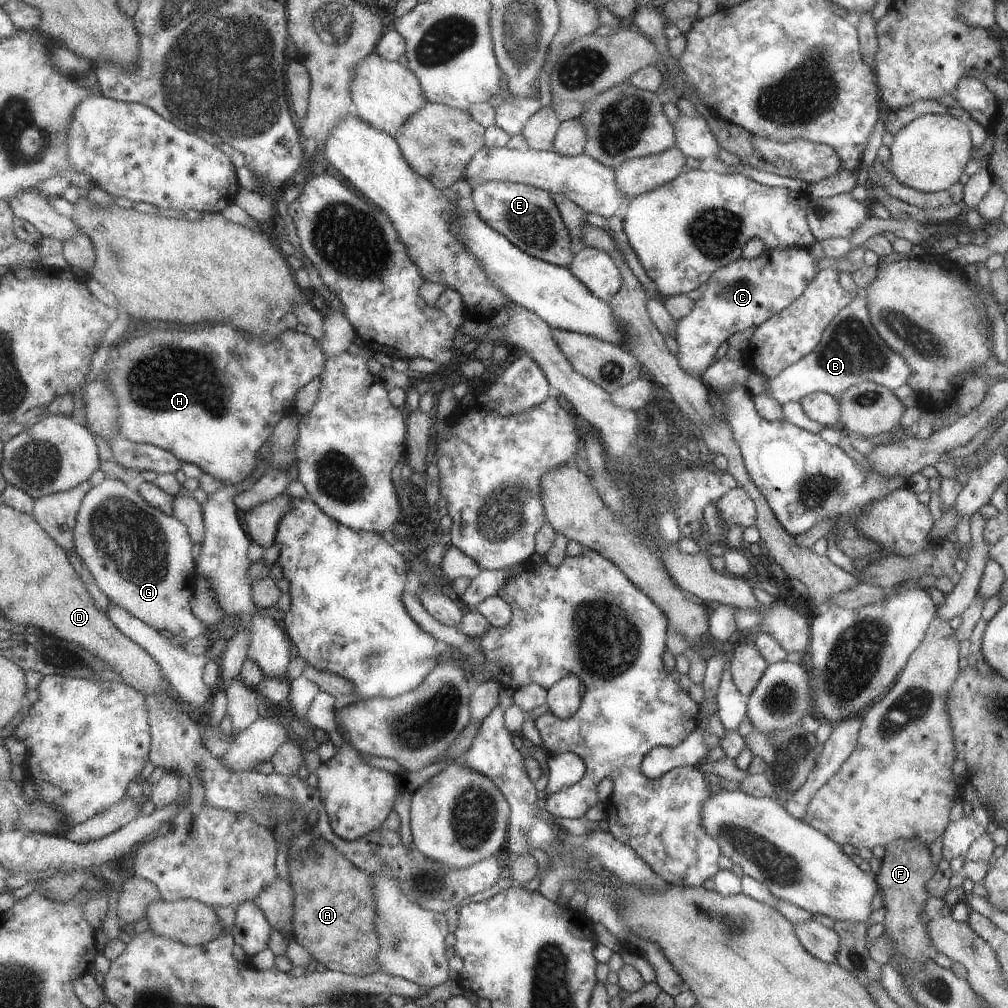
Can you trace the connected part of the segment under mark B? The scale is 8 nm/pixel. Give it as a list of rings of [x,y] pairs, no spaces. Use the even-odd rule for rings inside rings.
[[[858,288],[856,296],[853,296],[827,323],[816,348],[812,348],[803,358],[790,364],[787,368],[781,370],[779,374],[767,380],[766,394],[781,406],[790,400],[798,401],[802,395],[809,393],[827,393],[833,396],[833,394],[839,394],[848,386],[861,381],[877,383],[879,386],[891,390],[905,385],[911,374],[912,372],[909,370],[907,363],[882,341],[873,325],[870,324],[867,295],[863,289]]]

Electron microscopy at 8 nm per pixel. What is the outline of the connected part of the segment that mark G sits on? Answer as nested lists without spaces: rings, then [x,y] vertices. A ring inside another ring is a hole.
[[[105,478],[90,490],[82,502],[74,530],[74,548],[77,554],[93,573],[101,592],[111,601],[153,628],[168,630],[173,635],[184,636],[189,640],[201,635],[216,634],[216,637],[228,642],[239,627],[238,616],[225,614],[219,624],[209,626],[194,614],[192,600],[196,593],[198,572],[193,544],[190,530],[174,514],[166,515],[148,503],[139,491],[130,490],[125,482],[115,478]]]

